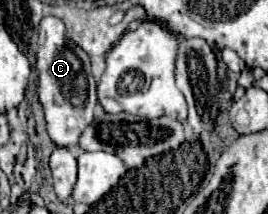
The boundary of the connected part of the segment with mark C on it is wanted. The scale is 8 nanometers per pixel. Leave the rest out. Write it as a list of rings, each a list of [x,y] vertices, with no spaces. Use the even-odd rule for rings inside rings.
[[[45,17],[39,25],[39,99],[47,117],[47,131],[55,145],[75,147],[79,135],[93,121],[93,109],[97,103],[95,79],[91,75],[91,61],[87,53],[71,43],[65,35],[65,25],[57,17]]]

